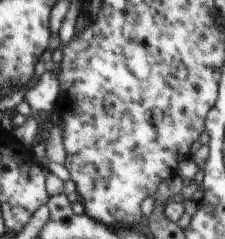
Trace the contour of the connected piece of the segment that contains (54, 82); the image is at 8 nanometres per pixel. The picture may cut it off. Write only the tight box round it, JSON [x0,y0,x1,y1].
[24,69,60,115]

